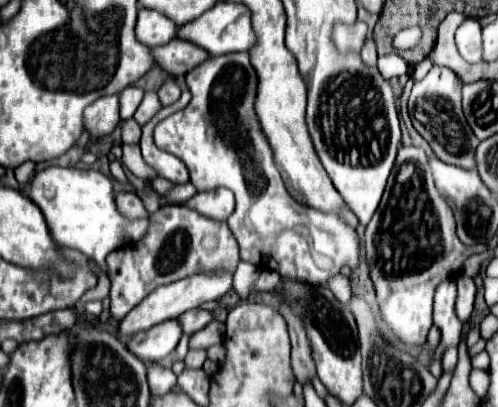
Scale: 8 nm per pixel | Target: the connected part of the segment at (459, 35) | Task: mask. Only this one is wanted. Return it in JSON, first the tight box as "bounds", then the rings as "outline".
{"bounds":[456,20,482,64],"outline":[[[464,20],[456,30],[456,46],[462,58],[470,64],[482,62],[482,26],[478,20]]]}

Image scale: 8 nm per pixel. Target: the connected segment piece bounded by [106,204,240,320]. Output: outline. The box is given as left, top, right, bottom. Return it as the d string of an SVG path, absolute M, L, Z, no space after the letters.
M168 204L150 216L148 232L142 240L122 246L106 256L110 278L110 310L116 320L122 320L138 302L154 288L176 282L196 272L232 270L240 262L238 244L226 222L218 222L198 214L188 206Z

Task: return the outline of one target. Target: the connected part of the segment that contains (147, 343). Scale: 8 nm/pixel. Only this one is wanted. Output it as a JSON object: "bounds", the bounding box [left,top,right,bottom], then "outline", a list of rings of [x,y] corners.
{"bounds":[126,320,182,360],"outline":[[[178,320],[162,322],[146,332],[138,332],[126,346],[140,360],[162,360],[166,358],[180,342],[182,328]]]}

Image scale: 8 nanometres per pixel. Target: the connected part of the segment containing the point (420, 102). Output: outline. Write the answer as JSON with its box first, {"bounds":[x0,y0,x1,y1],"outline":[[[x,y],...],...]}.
{"bounds":[408,66,480,170],"outline":[[[434,66],[422,80],[414,80],[408,112],[418,134],[432,146],[434,154],[446,162],[466,170],[476,170],[476,148],[480,140],[470,130],[460,104],[462,80],[454,72],[446,72],[442,66]]]}

